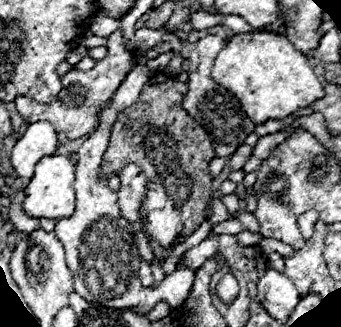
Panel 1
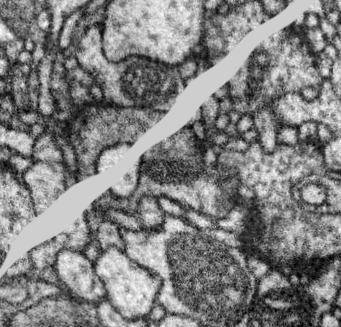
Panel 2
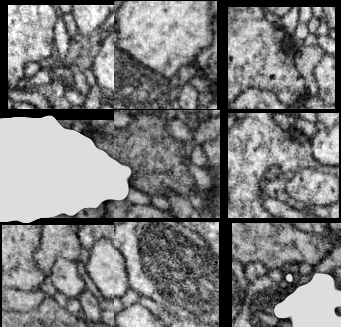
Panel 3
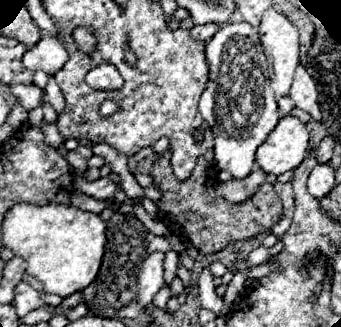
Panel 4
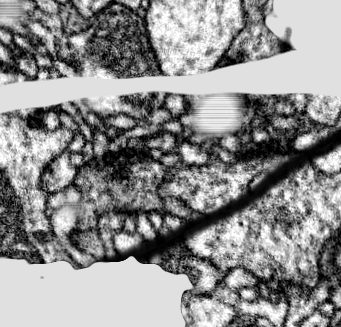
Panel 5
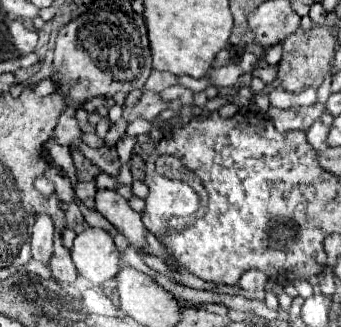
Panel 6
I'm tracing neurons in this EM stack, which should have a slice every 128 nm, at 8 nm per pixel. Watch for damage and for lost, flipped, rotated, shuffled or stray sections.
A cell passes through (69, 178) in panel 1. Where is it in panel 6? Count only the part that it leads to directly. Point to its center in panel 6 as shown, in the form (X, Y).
(95, 255)

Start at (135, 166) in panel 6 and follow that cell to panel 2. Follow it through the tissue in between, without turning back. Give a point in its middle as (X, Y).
(172, 167)

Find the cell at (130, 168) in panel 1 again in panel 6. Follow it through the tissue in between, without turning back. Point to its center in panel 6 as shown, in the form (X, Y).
(86, 192)

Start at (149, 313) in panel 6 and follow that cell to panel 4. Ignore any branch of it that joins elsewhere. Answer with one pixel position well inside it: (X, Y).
(280, 38)

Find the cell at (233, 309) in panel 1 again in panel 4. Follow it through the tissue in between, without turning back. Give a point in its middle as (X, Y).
(84, 37)

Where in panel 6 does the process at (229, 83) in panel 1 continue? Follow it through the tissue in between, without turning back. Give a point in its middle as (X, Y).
(188, 22)

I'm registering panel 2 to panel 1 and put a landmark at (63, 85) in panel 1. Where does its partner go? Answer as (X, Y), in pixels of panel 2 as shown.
(33, 192)

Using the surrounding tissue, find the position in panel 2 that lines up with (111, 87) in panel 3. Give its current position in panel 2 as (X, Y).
(93, 72)

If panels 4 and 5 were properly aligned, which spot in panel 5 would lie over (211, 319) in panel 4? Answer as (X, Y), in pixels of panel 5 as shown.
(36, 113)

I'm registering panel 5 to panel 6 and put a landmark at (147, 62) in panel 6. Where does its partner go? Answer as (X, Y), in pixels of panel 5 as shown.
(153, 68)

